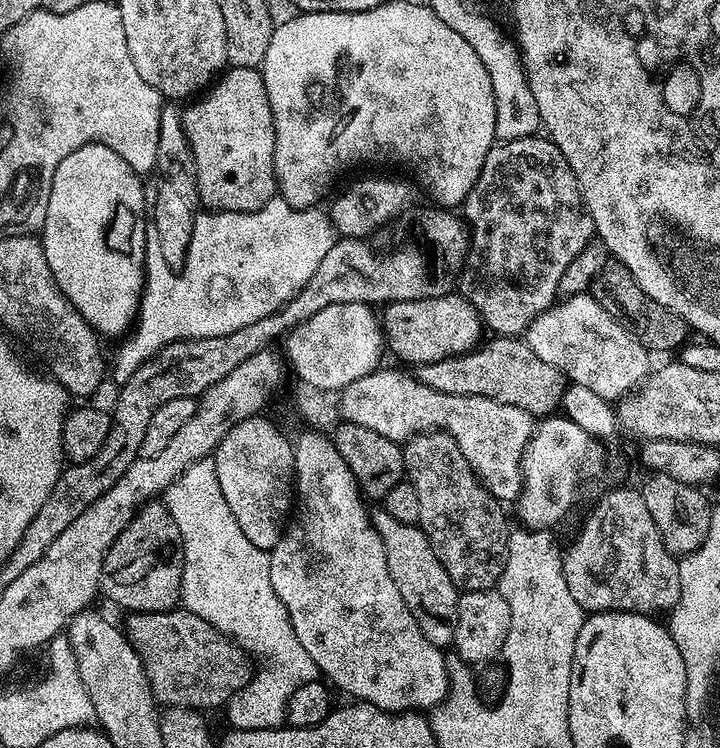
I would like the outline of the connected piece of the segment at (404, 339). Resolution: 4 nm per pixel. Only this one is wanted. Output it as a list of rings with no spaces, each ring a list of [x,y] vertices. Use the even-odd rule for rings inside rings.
[[[451,294],[425,300],[394,300],[382,308],[382,327],[387,351],[419,366],[461,356],[481,343],[482,321],[478,310],[463,295]]]

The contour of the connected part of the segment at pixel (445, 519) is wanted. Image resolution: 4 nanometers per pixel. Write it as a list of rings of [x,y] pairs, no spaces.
[[[437,430],[435,432],[422,432],[419,436],[412,437],[403,445],[404,449],[404,470],[407,479],[411,480],[414,490],[418,490],[418,503],[420,508],[420,523],[418,527],[424,531],[426,538],[430,542],[430,546],[434,550],[434,554],[438,554],[438,562],[442,562],[442,566],[446,566],[446,574],[450,574],[450,578],[455,582],[457,589],[464,592],[487,592],[495,589],[500,582],[500,575],[504,569],[504,563],[508,557],[508,534],[510,531],[510,523],[504,517],[505,505],[494,499],[488,493],[488,487],[480,483],[480,477],[476,475],[475,470],[470,466],[470,462],[466,458],[466,454],[462,454],[457,437],[451,436],[448,432]]]

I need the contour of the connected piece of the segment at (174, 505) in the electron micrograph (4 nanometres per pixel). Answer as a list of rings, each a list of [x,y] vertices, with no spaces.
[[[215,459],[194,462],[168,487],[162,499],[178,526],[184,549],[180,604],[235,640],[255,659],[257,656],[264,660],[268,667],[268,672],[253,675],[247,688],[228,699],[226,711],[231,727],[241,732],[281,727],[288,714],[290,694],[298,686],[317,679],[318,669],[314,658],[298,642],[286,606],[274,594],[269,553],[258,550],[242,534],[234,514],[230,514],[222,486],[218,486]]]

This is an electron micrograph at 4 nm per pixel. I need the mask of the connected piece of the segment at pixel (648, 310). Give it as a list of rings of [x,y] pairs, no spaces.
[[[609,259],[602,274],[598,274],[598,278],[594,278],[590,294],[643,348],[647,348],[653,353],[668,352],[671,348],[679,349],[689,339],[688,323],[666,306],[654,302],[654,298],[647,296],[642,290],[642,286],[638,286],[638,282],[634,282],[634,274],[630,274],[630,270],[626,270],[626,266],[622,266],[622,262],[618,259]]]

